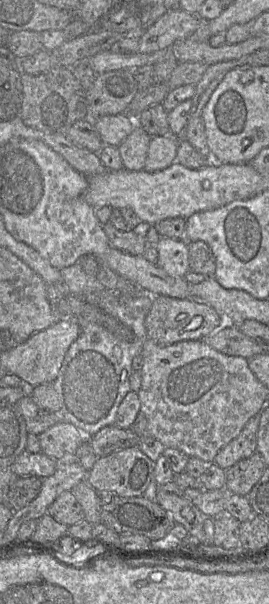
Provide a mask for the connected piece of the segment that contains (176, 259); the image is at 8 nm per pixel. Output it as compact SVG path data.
M161 237L156 244L158 260L156 265L172 277L184 277L189 268L188 242L185 239Z

